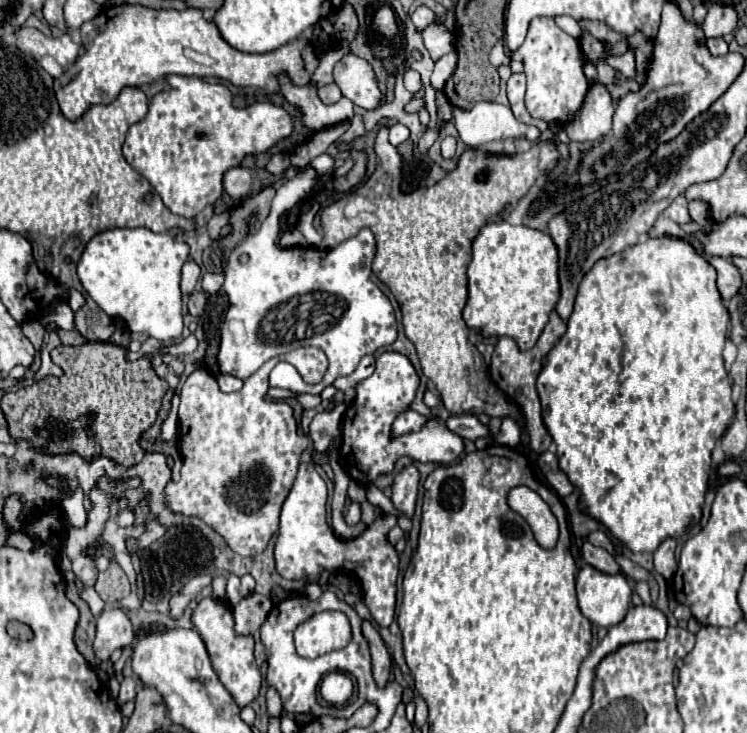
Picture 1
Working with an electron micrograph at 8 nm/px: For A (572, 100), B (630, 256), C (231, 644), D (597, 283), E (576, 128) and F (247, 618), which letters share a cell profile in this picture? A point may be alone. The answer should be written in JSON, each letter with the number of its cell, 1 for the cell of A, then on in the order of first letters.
{"A":1,"B":2,"C":3,"D":2,"E":4,"F":5}

